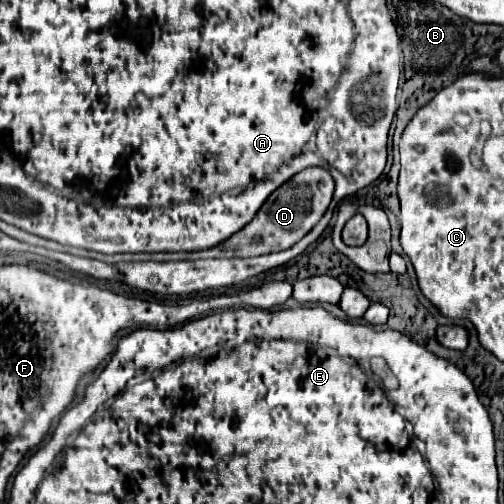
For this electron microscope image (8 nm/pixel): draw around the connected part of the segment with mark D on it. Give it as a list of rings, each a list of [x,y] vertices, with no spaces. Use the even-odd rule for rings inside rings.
[[[312,166],[298,172],[292,180],[284,182],[274,194],[268,196],[268,200],[262,204],[258,214],[242,232],[234,234],[226,242],[218,244],[216,248],[200,250],[200,252],[186,252],[184,260],[198,260],[198,258],[250,258],[250,256],[262,256],[270,252],[280,252],[290,248],[294,242],[302,240],[324,216],[334,192],[334,180],[326,168]],[[306,176],[312,176],[312,184],[306,184]]]

